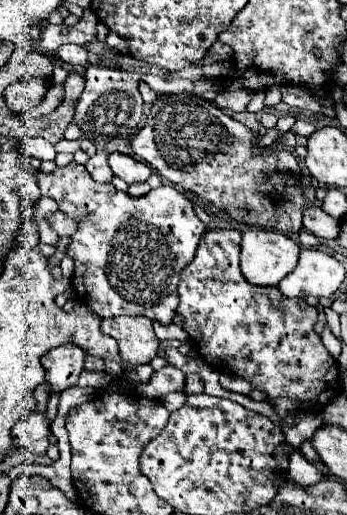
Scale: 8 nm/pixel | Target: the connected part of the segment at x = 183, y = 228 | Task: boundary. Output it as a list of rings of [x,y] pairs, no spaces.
[[[71,162],[65,168],[57,168],[49,174],[39,172],[39,188],[43,196],[49,196],[59,204],[63,214],[77,222],[77,232],[73,234],[73,242],[67,250],[67,254],[75,260],[75,274],[71,284],[75,288],[77,300],[85,302],[101,318],[139,314],[157,320],[163,326],[171,324],[179,306],[179,274],[195,258],[197,244],[207,230],[207,226],[197,218],[191,200],[173,186],[165,184],[145,196],[131,198],[127,192],[119,192],[113,184],[93,182],[89,172],[77,162]]]

